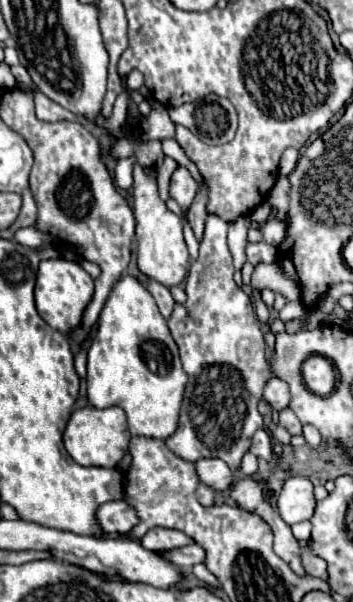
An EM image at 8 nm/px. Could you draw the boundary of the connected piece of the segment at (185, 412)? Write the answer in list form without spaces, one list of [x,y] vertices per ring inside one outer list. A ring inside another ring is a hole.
[[[216,214],[206,218],[200,256],[190,264],[184,288],[186,302],[174,304],[172,316],[168,318],[170,332],[180,348],[180,358],[188,374],[188,384],[178,430],[166,440],[166,446],[188,462],[220,458],[232,470],[240,470],[252,434],[264,426],[258,402],[266,382],[274,374],[266,358],[266,344],[254,316],[254,306],[232,278],[234,266],[226,232],[226,220]]]

